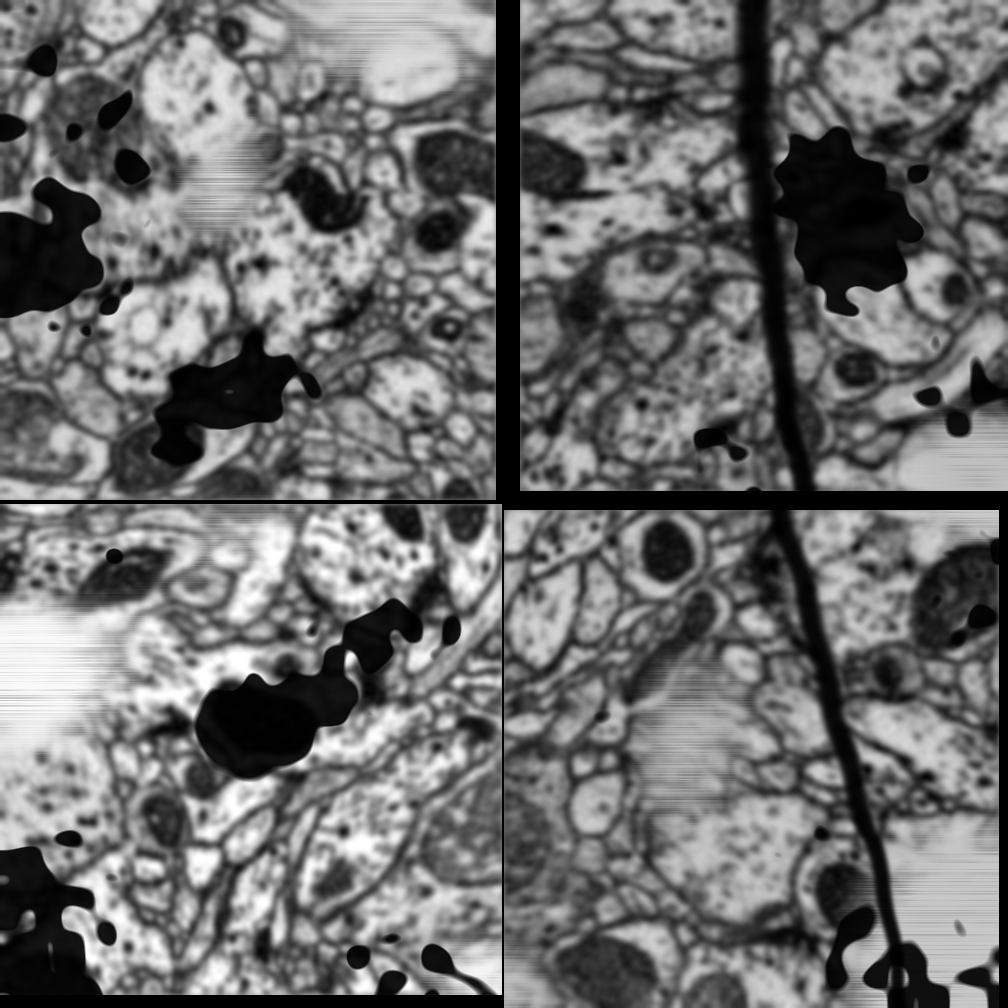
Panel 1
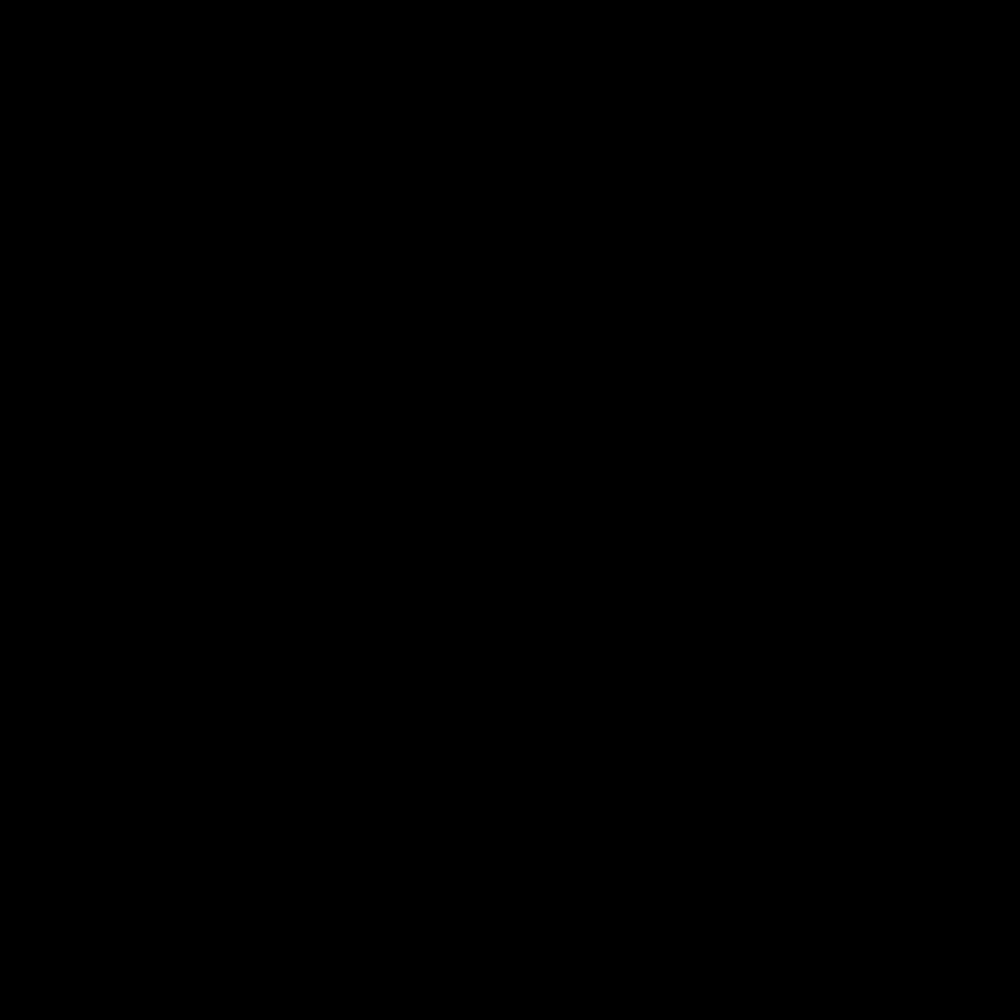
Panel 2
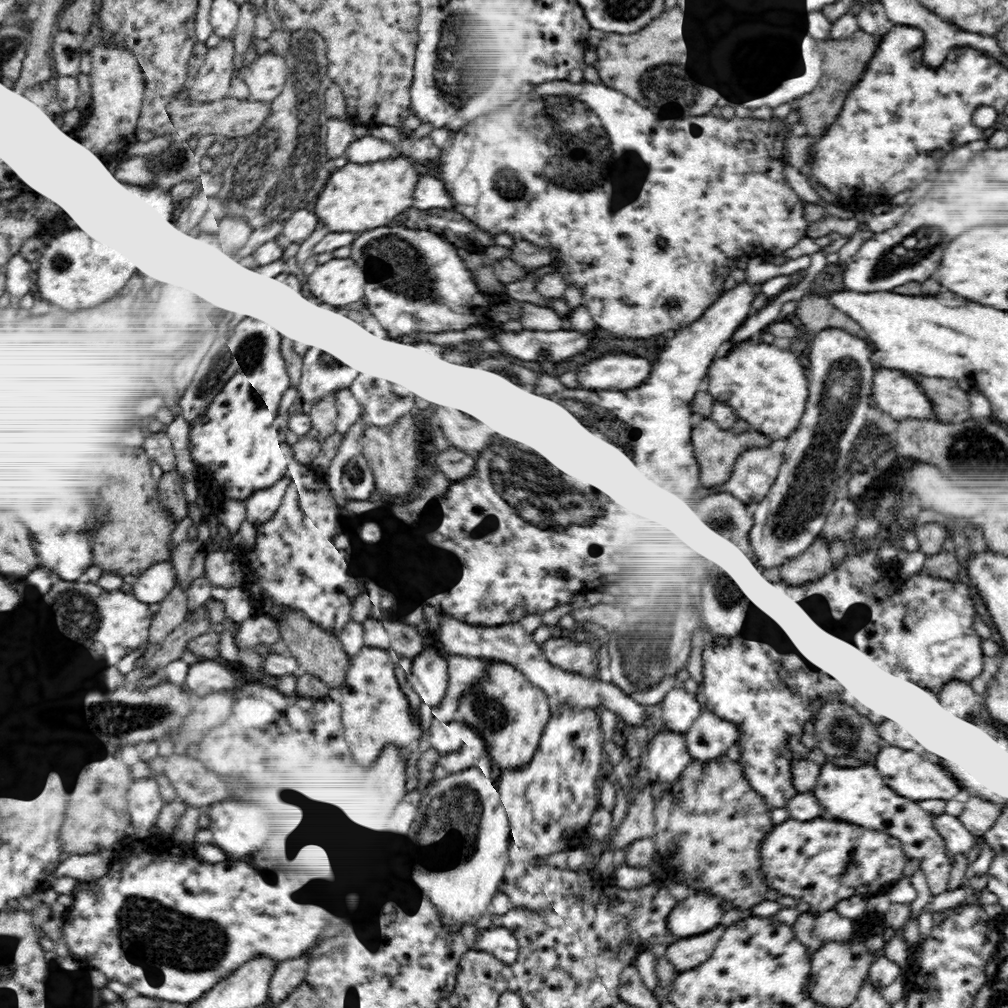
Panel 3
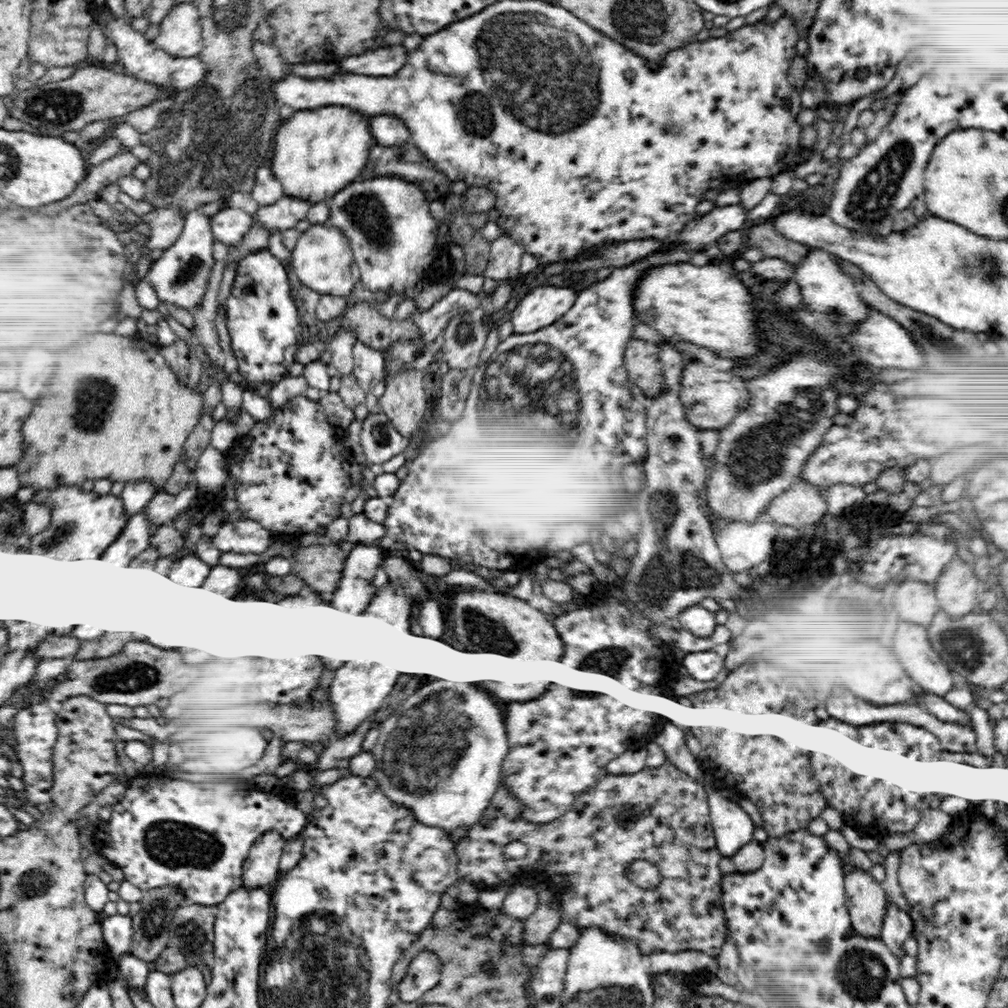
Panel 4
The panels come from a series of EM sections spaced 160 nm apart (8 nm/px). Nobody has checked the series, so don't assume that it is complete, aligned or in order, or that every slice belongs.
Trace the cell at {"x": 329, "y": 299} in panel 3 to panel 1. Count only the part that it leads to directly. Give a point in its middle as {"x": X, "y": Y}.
{"x": 381, "y": 170}

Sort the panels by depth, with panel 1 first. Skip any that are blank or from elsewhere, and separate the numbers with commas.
1, 3, 4

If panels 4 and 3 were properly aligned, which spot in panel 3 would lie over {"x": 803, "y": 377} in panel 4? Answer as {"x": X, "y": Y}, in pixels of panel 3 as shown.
{"x": 815, "y": 435}

